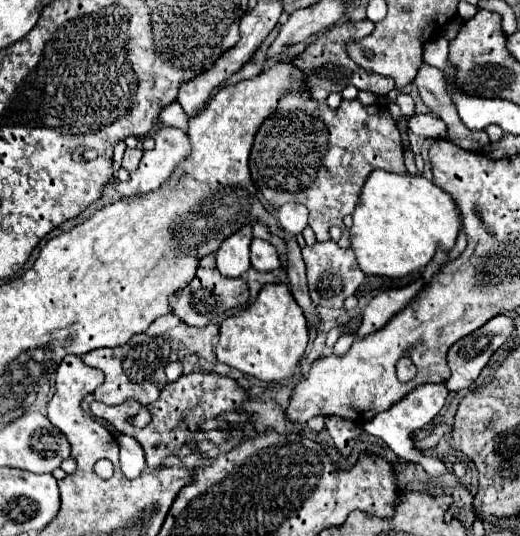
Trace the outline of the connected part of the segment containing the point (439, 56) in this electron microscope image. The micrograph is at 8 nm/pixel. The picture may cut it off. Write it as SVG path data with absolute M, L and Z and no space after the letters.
M429 40L423 48L423 60L431 66L437 66L445 74L445 78L449 80L453 74L453 66L449 64L447 54L449 54L449 42L447 40Z

